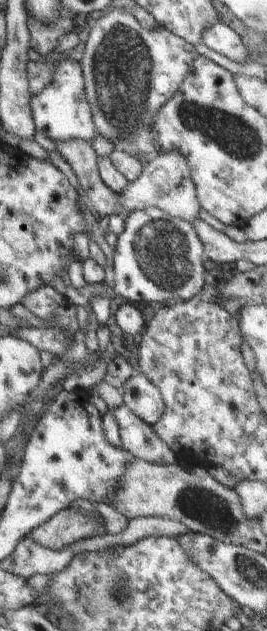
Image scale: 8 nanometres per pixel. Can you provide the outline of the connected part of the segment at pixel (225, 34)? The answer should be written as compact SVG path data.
M222 21L216 22L216 24L212 24L204 30L202 42L210 50L226 56L232 62L244 62L244 58L248 56L246 54L247 49L244 47L239 35L226 24L223 24Z

